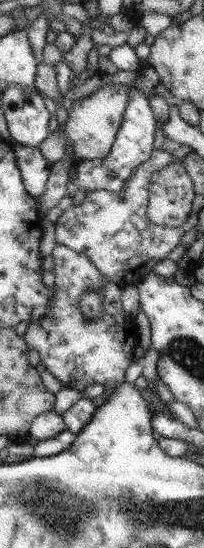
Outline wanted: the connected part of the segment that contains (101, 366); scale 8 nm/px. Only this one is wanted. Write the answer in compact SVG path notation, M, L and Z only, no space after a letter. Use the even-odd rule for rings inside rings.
M55 243L51 256L54 258L52 270L55 276L52 287L53 295L46 314L40 320L30 322L25 328L22 338L25 340L26 349L28 351L36 350L42 366L44 366L46 372L50 372L60 382L61 388L72 388L82 393L91 384L101 384L103 388L111 389L122 384L125 382L124 372L133 361L133 352L135 347L138 346L134 320L122 308L122 286L103 280L96 267L84 255L76 254L76 252L61 244ZM92 288L102 290L102 303L104 306L102 317L95 321L82 316L78 309L79 296L86 290L92 290Z

